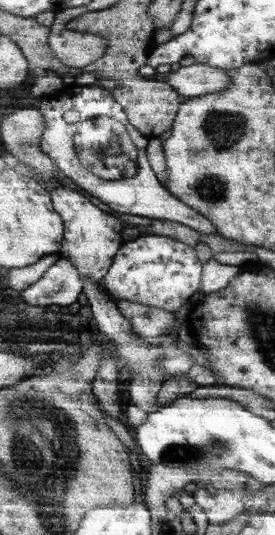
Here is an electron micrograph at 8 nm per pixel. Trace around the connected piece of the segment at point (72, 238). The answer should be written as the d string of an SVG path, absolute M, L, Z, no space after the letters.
M52 188L52 198L54 198L54 208L62 218L66 220L66 238L62 242L62 250L58 252L62 258L68 258L72 266L80 272L84 280L94 280L94 282L104 282L108 276L116 254L124 244L128 242L124 238L126 224L118 220L116 216L100 210L96 204L92 204L84 194L70 190L70 188Z

